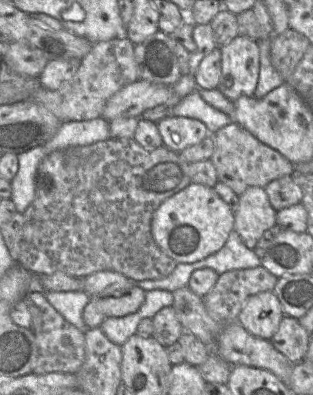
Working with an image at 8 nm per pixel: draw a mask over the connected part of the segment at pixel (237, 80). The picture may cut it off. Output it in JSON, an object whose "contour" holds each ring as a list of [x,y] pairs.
{"contour":[[[238,35],[229,43],[218,46],[221,49],[221,76],[218,90],[229,100],[241,96],[253,96],[259,77],[259,47],[257,41]]]}

